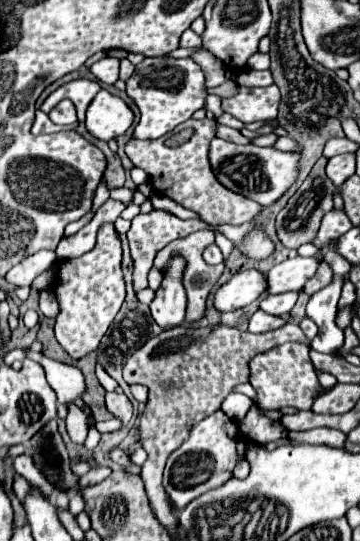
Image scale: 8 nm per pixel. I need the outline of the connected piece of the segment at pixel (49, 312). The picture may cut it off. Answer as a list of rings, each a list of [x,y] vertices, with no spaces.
[[[48,285],[48,287],[40,293],[40,313],[42,313],[44,317],[54,317],[56,311],[58,311],[56,297],[54,297],[54,293],[52,293],[50,289],[52,289],[52,287]]]

